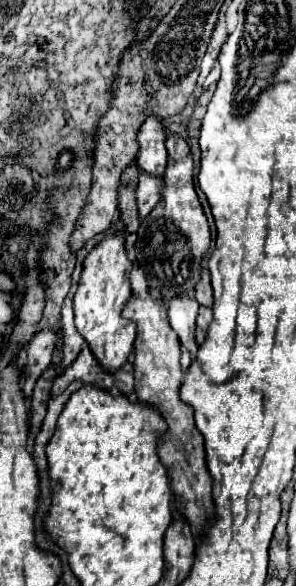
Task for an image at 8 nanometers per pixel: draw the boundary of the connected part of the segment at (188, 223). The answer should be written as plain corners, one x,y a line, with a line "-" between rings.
178,134
166,138
168,166
164,172
164,194
158,206
140,222
136,240
136,260
146,274
148,288
164,302
174,296
194,294
200,280
200,262
210,248
210,228
194,190
194,160
186,140

